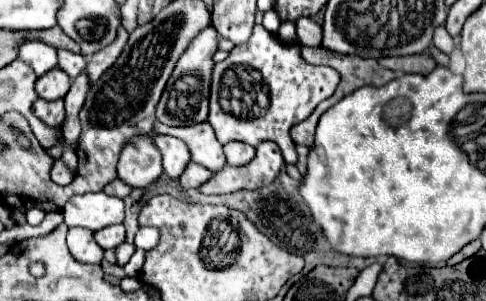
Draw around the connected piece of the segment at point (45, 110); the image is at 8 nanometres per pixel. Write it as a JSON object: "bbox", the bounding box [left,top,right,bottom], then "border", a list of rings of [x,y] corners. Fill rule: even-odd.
{"bbox":[32,99,64,127],"border":[[[38,99],[38,101],[34,101],[32,111],[48,127],[60,127],[64,121],[64,101],[62,99],[56,99],[50,103],[44,99]]]}

